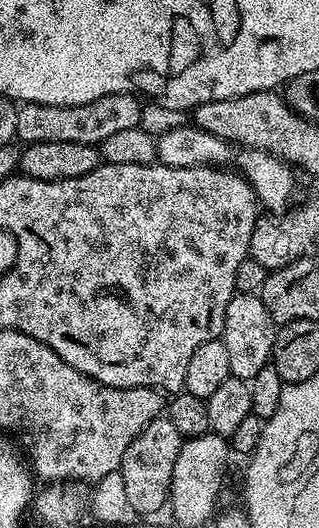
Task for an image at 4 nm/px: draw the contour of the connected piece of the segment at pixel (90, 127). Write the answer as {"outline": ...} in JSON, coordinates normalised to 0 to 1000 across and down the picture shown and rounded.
{"outline":[[[339,178],[326,186],[301,186],[301,193],[263,193],[263,201],[69,197],[50,216],[50,259],[72,275],[113,269],[263,269],[304,277],[326,269],[326,261],[339,261],[339,254],[436,241],[448,233],[442,195],[448,191],[420,178]]]}

